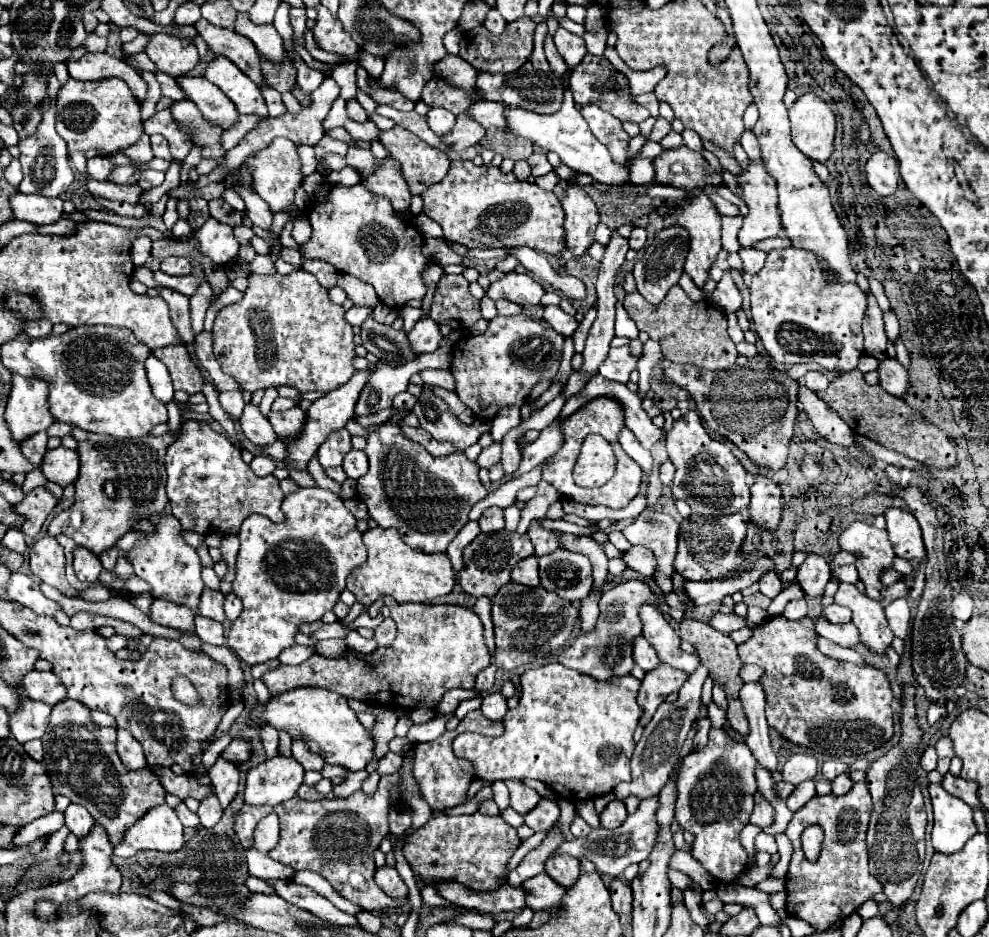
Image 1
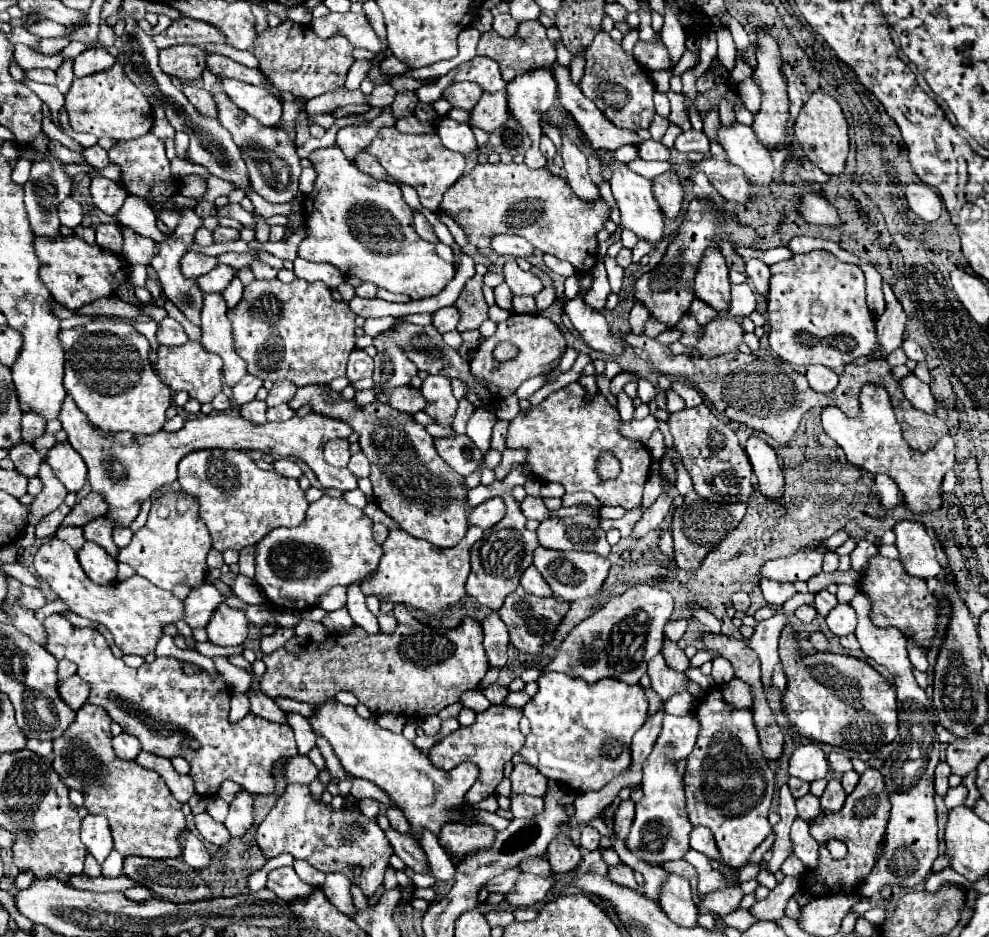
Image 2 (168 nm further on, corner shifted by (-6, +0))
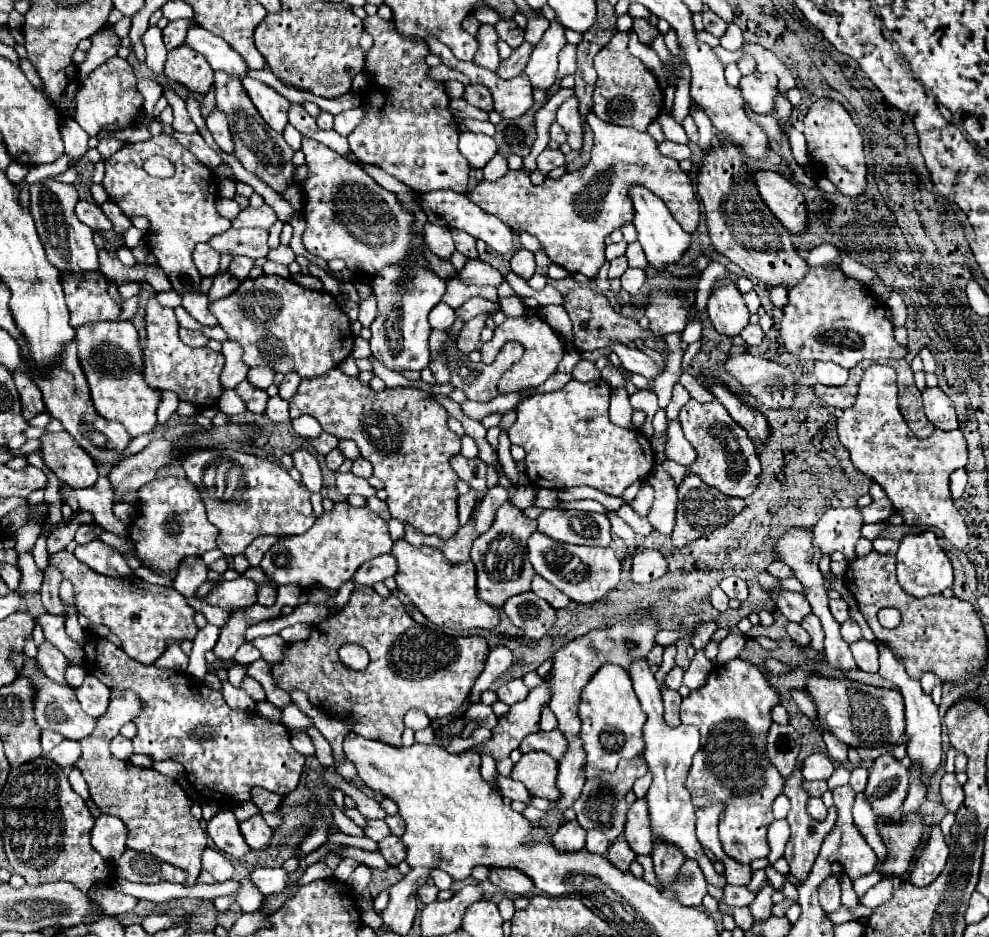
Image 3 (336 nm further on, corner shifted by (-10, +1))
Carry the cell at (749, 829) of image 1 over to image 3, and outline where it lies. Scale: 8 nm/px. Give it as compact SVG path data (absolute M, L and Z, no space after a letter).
M780 794L780 796L774 800L774 818L776 818L776 820L784 820L786 814L788 814L788 810L790 810L790 802L788 802L788 798L786 798L784 794Z

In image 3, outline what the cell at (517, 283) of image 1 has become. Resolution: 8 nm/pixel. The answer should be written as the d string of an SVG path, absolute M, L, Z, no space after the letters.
M520 248L514 252L512 260L510 260L510 266L512 266L512 272L518 274L520 278L524 280L530 280L536 272L536 264L534 264L534 254L528 252L526 248Z

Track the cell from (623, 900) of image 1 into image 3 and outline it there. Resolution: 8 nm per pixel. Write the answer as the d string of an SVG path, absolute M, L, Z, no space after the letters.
M620 836L616 842L610 844L608 848L608 860L618 868L618 870L630 870L630 864L634 862L636 854L630 850L628 842L624 840L624 836Z

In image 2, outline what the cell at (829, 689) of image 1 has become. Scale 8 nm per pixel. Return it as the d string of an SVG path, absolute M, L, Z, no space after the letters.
M786 627L780 639L780 661L788 677L782 713L802 737L856 753L876 751L894 741L898 735L894 685L862 659L832 653L800 655L796 649L796 635Z

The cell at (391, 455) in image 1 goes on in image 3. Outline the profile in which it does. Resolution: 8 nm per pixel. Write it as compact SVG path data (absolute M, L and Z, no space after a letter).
M334 368L322 378L302 380L298 392L290 400L290 416L298 418L302 414L316 418L322 430L338 440L350 438L358 444L362 458L374 466L374 476L384 482L384 490L388 494L386 504L392 518L410 522L416 530L428 536L452 538L458 532L458 476L450 468L450 458L460 452L460 436L448 430L448 412L442 404L432 400L430 394L416 388L386 388L382 392L372 392L368 384L360 384L356 378L344 376L340 368Z

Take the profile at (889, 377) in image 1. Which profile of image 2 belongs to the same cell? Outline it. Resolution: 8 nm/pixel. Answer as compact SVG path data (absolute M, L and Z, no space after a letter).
M914 373L908 375L908 377L904 377L904 379L900 379L900 383L902 383L902 391L904 391L906 399L908 399L916 409L926 411L928 415L936 415L938 405L936 405L936 399L932 397L930 387L928 387L926 383L922 383Z

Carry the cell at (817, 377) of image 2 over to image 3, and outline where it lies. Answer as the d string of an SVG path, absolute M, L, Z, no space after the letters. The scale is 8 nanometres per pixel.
M814 362L814 376L824 386L842 386L848 380L848 372L834 362Z

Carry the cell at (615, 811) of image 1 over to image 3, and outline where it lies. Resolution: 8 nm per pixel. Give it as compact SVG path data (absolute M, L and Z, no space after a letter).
M636 800L626 818L624 838L628 840L630 848L636 854L650 854L652 850L652 836L650 836L650 820L648 820L648 806L646 800Z

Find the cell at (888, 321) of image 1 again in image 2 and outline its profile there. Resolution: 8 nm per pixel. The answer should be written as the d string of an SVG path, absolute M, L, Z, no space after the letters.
M904 341L902 343L902 349L906 351L906 355L908 355L908 359L914 359L914 361L924 361L924 351L922 351L922 347L918 345L918 343L914 343L914 341Z

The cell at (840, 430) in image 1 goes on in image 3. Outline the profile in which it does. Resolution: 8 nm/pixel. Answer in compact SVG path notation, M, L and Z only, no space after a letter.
M872 364L864 372L859 384L856 404L840 414L840 418L836 420L836 428L842 446L850 452L852 464L886 490L888 498L892 500L896 512L904 518L904 522L920 524L920 526L936 526L938 530L942 530L944 538L948 538L956 548L964 548L968 544L968 526L960 516L958 508L954 506L948 486L950 474L956 468L964 468L968 462L966 438L960 430L952 430L952 432L934 430L930 438L924 440L916 438L898 410L898 384L896 384L896 374L890 366Z

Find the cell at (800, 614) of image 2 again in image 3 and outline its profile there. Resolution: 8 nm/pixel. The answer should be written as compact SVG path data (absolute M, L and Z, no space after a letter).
M808 614L802 622L802 628L810 634L810 638L812 638L812 648L816 648L816 650L820 650L822 648L822 642L824 642L824 632L822 632L822 624L818 622L818 616L814 616L814 614Z

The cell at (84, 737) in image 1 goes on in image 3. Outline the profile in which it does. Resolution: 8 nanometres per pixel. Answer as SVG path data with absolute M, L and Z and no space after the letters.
M112 692L110 710L98 718L94 734L78 740L82 746L80 760L74 764L90 788L90 798L104 812L118 816L128 828L126 846L138 852L146 852L162 858L164 862L184 868L188 872L186 884L194 884L202 864L200 854L208 846L208 836L200 822L190 814L192 800L186 796L182 786L154 768L136 768L130 762L118 760L110 754L110 742L120 728L140 714L140 698L134 692Z

